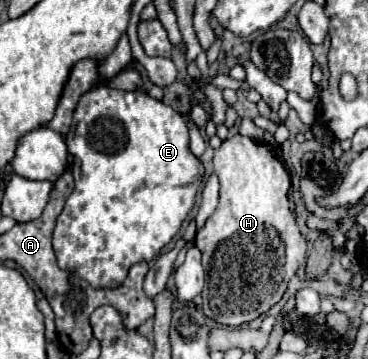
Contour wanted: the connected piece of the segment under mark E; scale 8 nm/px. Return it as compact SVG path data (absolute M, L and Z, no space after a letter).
M105 85L89 89L79 97L73 123L67 147L73 155L75 189L57 217L53 249L61 269L75 271L93 287L117 287L133 263L151 261L181 229L205 169L189 149L187 121L163 117L161 101L147 97L145 91L119 91Z

